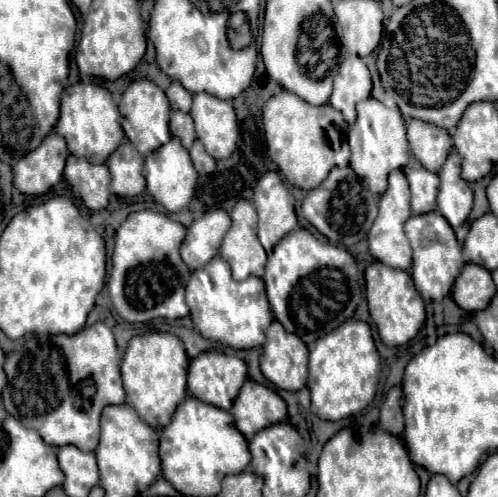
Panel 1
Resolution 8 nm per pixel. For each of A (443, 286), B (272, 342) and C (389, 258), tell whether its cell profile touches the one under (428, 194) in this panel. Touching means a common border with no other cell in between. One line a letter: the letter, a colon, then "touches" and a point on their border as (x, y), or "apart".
A: touches (424, 212)
B: apart
C: touches (409, 190)

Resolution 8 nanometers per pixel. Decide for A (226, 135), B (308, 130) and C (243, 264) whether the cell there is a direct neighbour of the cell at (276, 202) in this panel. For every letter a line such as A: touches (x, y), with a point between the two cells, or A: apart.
A: apart
B: touches (282, 177)
C: touches (256, 229)

